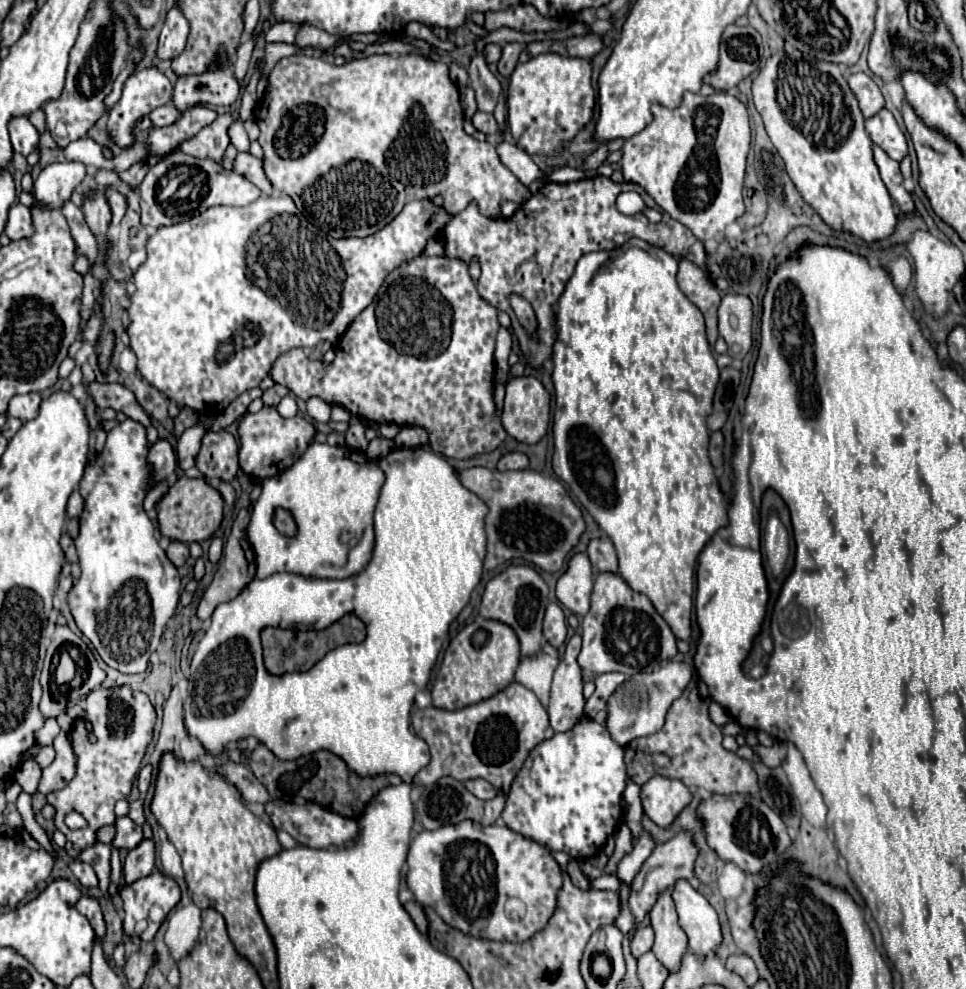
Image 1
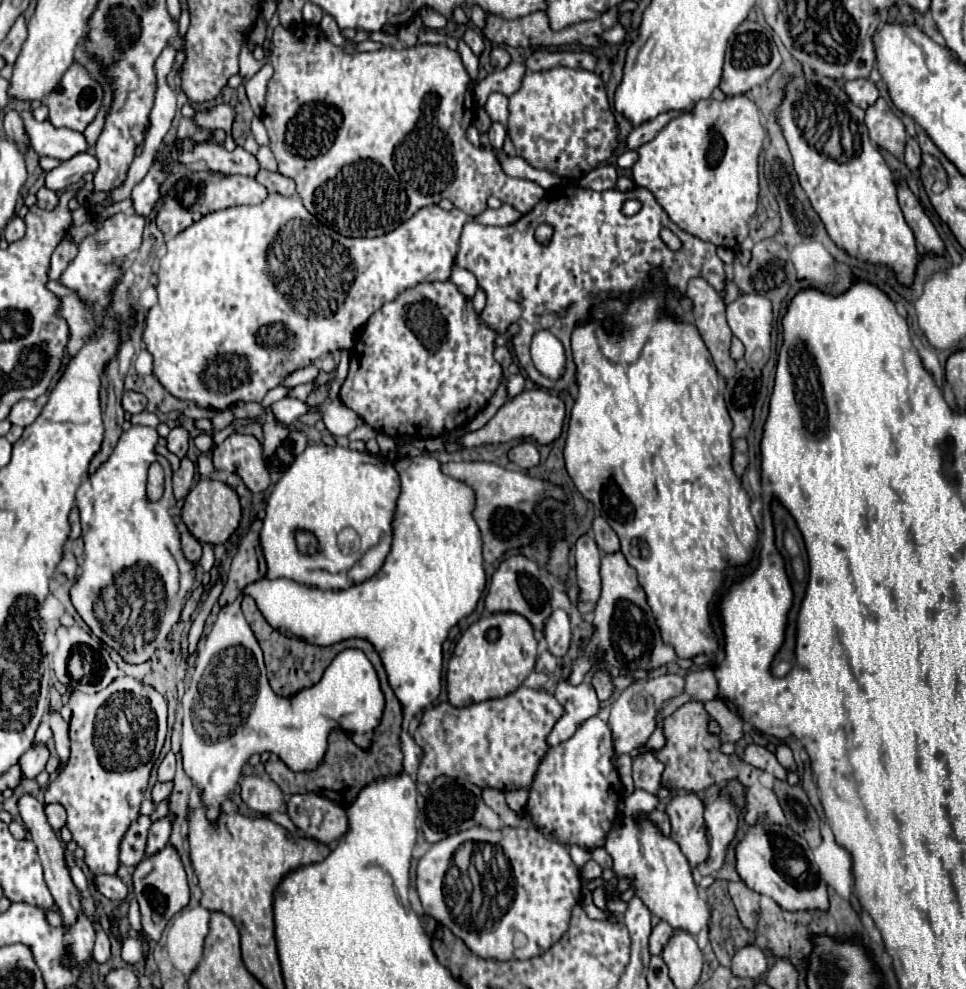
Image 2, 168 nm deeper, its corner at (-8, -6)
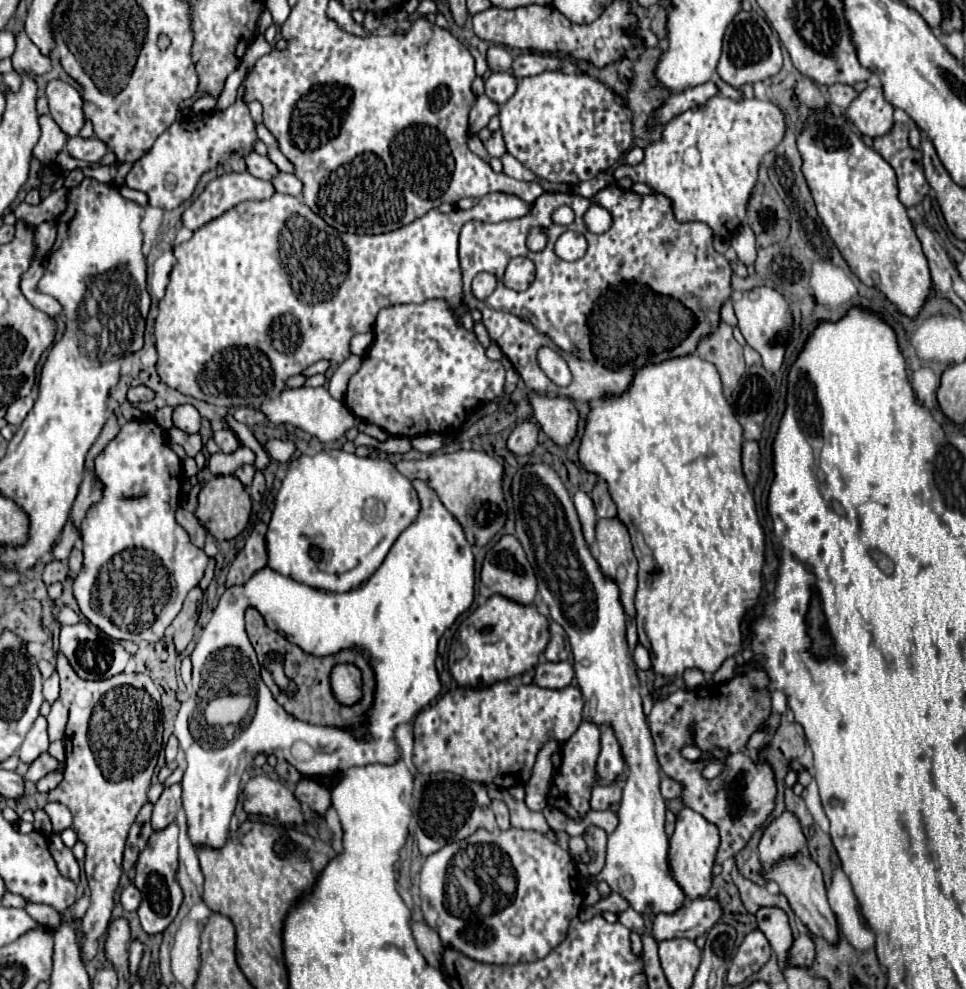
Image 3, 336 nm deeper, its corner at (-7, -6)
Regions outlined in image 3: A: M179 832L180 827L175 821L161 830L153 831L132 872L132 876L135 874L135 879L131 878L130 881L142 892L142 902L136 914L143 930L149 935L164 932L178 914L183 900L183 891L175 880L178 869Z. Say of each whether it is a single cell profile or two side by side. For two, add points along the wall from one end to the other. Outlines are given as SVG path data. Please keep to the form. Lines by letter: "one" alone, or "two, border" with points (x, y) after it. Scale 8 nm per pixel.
A: one

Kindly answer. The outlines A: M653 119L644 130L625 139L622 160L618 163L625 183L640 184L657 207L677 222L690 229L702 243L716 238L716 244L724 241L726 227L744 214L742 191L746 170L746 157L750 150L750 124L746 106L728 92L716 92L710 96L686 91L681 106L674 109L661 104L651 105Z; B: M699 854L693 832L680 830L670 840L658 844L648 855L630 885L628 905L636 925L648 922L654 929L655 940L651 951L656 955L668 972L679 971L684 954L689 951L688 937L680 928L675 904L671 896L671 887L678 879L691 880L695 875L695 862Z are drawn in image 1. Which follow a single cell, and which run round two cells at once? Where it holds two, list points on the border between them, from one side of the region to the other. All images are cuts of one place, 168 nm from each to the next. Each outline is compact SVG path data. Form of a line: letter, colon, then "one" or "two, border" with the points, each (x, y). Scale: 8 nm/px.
A: one
B: two, border (670, 888), (668, 887), (656, 899), (648, 912), (647, 919)

